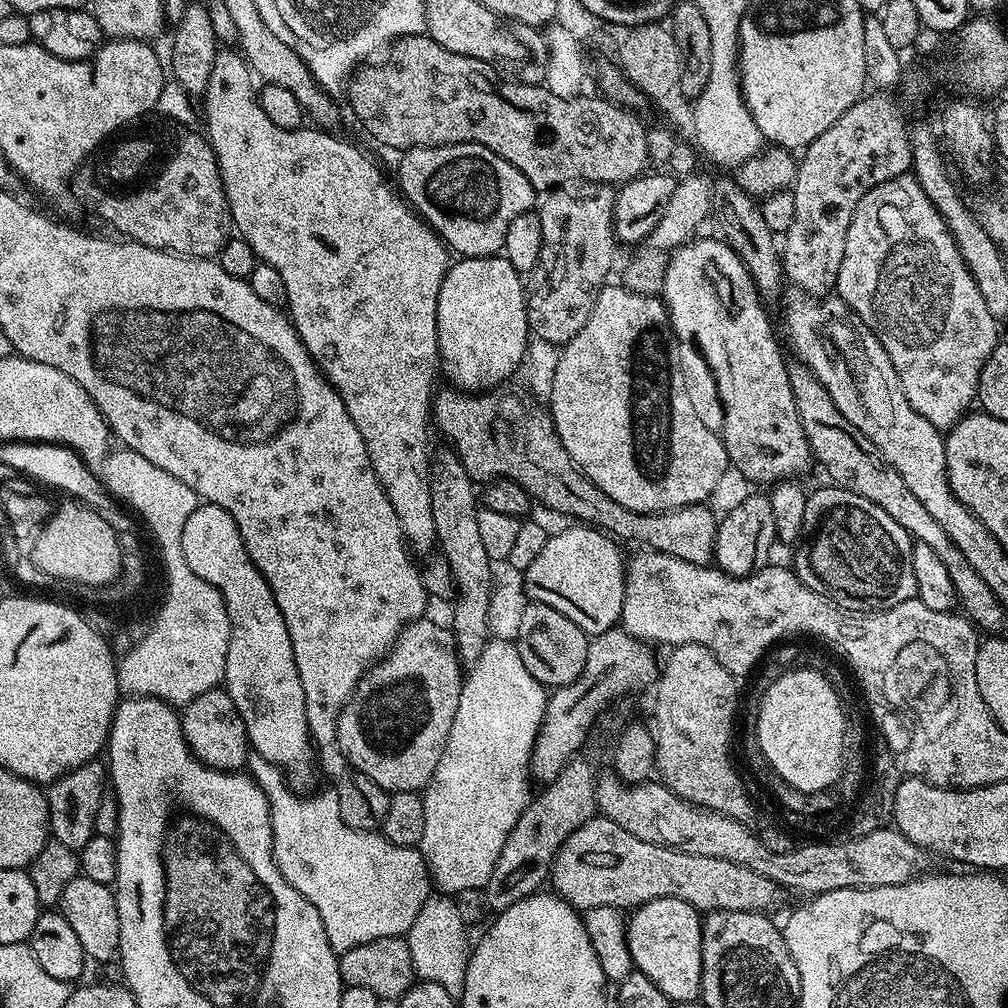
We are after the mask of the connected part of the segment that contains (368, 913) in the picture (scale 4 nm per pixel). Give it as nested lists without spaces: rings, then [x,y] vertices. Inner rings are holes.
[[[272,775],[276,776],[259,777],[258,780],[260,789],[268,796],[268,805],[272,815],[272,856],[276,860],[276,865],[282,874],[282,878],[286,878],[286,882],[290,886],[294,886],[294,890],[298,890],[298,894],[302,894],[308,904],[314,906],[314,910],[318,910],[318,918],[322,918],[322,926],[326,930],[326,938],[330,942],[332,949],[339,954],[350,950],[354,946],[362,946],[362,942],[374,942],[374,938],[407,935],[410,926],[412,926],[418,915],[418,911],[422,908],[422,904],[432,893],[431,876],[428,873],[428,864],[424,860],[423,853],[417,847],[404,847],[391,843],[379,831],[359,831],[357,828],[346,826],[346,822],[342,822],[342,814],[338,810],[338,794],[335,787],[328,786],[328,788],[322,789],[321,792],[314,793],[313,796],[299,796],[296,793],[299,791],[290,786],[289,781],[283,775]]]

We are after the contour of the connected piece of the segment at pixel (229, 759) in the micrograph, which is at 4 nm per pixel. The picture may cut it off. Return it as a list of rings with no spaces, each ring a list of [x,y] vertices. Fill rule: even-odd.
[[[211,688],[206,694],[198,694],[194,702],[183,705],[180,725],[190,750],[209,768],[223,772],[235,772],[243,769],[250,757],[250,745],[242,714],[234,706],[234,698],[223,688]]]

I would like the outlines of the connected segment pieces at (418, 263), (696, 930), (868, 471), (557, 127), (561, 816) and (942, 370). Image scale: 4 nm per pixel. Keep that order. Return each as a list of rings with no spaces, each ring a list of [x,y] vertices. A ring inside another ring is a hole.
[[[217,51],[214,58],[214,70],[210,70],[210,82],[202,97],[202,103],[204,103],[202,116],[208,119],[206,139],[212,145],[216,155],[235,231],[238,233],[239,239],[245,240],[250,246],[250,250],[254,250],[259,263],[269,264],[274,266],[274,270],[278,270],[278,274],[286,286],[288,295],[286,312],[292,321],[292,327],[300,335],[300,340],[304,343],[304,348],[311,356],[313,364],[332,385],[337,395],[342,398],[354,426],[358,426],[358,434],[362,434],[362,438],[366,442],[366,450],[370,462],[374,466],[374,474],[380,485],[384,487],[386,498],[390,498],[390,506],[394,506],[394,514],[398,514],[405,541],[415,551],[417,548],[418,551],[427,553],[429,551],[427,548],[433,547],[436,539],[434,518],[430,506],[432,477],[430,475],[430,447],[428,448],[430,401],[434,396],[432,383],[436,380],[436,372],[438,376],[440,358],[436,311],[438,310],[440,287],[444,281],[444,275],[450,267],[449,249],[444,241],[433,232],[432,227],[405,203],[401,193],[394,188],[392,192],[391,186],[384,181],[379,166],[362,149],[355,148],[350,141],[339,140],[338,137],[331,136],[328,130],[321,130],[316,126],[305,126],[294,130],[282,130],[282,126],[274,126],[274,122],[270,122],[270,118],[266,118],[266,110],[262,110],[258,88],[257,85],[252,85],[252,80],[254,81],[254,73],[248,67],[248,61],[239,51]]]
[[[658,898],[631,913],[628,945],[635,971],[646,974],[669,1000],[694,1000],[700,994],[702,978],[702,916],[690,902]]]
[[[799,362],[791,363],[788,377],[790,390],[794,394],[794,406],[806,434],[806,442],[815,463],[821,464],[825,474],[832,479],[829,481],[835,487],[845,488],[874,502],[874,506],[882,506],[882,510],[886,510],[886,514],[890,514],[890,518],[894,518],[894,522],[898,522],[898,526],[902,526],[902,530],[906,530],[913,541],[930,546],[930,550],[934,550],[934,554],[938,554],[938,558],[942,558],[946,565],[963,615],[967,616],[981,633],[1003,633],[1005,605],[1001,604],[994,590],[990,590],[990,586],[982,582],[982,574],[978,574],[978,570],[974,570],[974,566],[966,562],[966,554],[962,554],[962,550],[958,550],[958,546],[950,542],[950,534],[946,534],[946,530],[938,526],[930,510],[926,510],[926,506],[922,506],[922,502],[918,502],[918,498],[910,494],[910,486],[902,482],[902,474],[898,474],[894,466],[885,462],[883,456],[877,452],[874,442],[870,442],[870,438],[860,435],[858,426],[850,426],[850,422],[842,418],[842,410],[834,406],[826,388],[818,382],[818,378],[807,366]]]
[[[427,34],[403,37],[395,41],[392,50],[392,60],[377,68],[361,67],[346,85],[346,97],[353,114],[378,143],[388,148],[407,150],[437,148],[443,144],[481,144],[494,150],[498,158],[506,158],[510,166],[522,170],[530,186],[540,194],[582,180],[619,186],[635,176],[645,175],[647,168],[644,167],[649,167],[648,128],[632,113],[635,111],[627,107],[599,95],[558,98],[558,94],[550,94],[550,90],[539,83],[515,84],[512,80],[500,80],[489,61],[454,54],[454,50],[438,46]]]
[[[575,757],[569,761],[558,778],[545,785],[533,797],[526,810],[519,816],[513,830],[502,846],[490,881],[484,889],[489,909],[496,914],[504,912],[514,902],[532,895],[541,889],[541,884],[549,877],[557,850],[564,844],[569,834],[578,830],[596,814],[596,782],[598,771],[592,761]]]
[[[905,174],[890,182],[882,182],[866,193],[862,202],[858,202],[858,206],[854,210],[854,218],[850,222],[850,234],[846,234],[846,254],[842,254],[842,266],[838,270],[834,292],[846,302],[846,306],[850,306],[850,310],[854,310],[854,314],[858,314],[858,318],[862,318],[862,322],[866,322],[866,326],[876,335],[878,342],[882,342],[890,362],[894,362],[894,370],[902,382],[902,390],[906,394],[910,406],[914,406],[914,410],[918,410],[918,414],[922,414],[922,418],[926,418],[926,422],[930,422],[936,428],[947,430],[954,427],[973,407],[971,404],[974,404],[976,400],[978,378],[982,374],[982,366],[986,366],[986,358],[990,358],[990,354],[1001,336],[999,330],[996,329],[999,328],[998,321],[986,307],[986,301],[982,298],[981,291],[978,290],[978,282],[974,282],[942,214],[938,214],[938,210],[930,202],[930,198],[926,198],[926,190],[922,190],[922,186],[916,181],[915,176]]]

